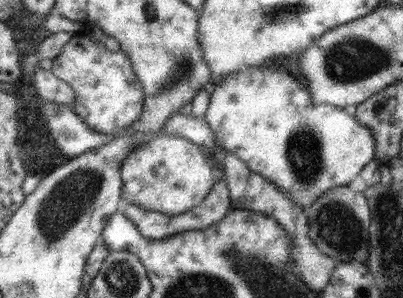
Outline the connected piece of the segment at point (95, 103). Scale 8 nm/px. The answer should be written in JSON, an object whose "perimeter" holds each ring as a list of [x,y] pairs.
{"perimeter":[[[81,32],[73,33],[60,54],[52,59],[51,72],[67,82],[76,93],[72,110],[90,127],[99,133],[118,132],[139,121],[143,111],[143,90],[130,64],[130,59],[121,51],[108,50],[102,41],[96,41]]]}

